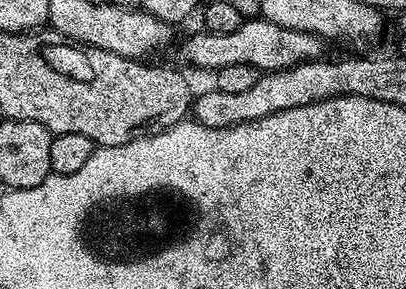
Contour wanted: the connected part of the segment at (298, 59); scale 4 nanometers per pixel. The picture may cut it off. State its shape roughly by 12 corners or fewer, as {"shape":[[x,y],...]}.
{"shape":[[245,19],[230,34],[197,30],[180,52],[215,70],[277,72],[321,59],[319,36]]}

